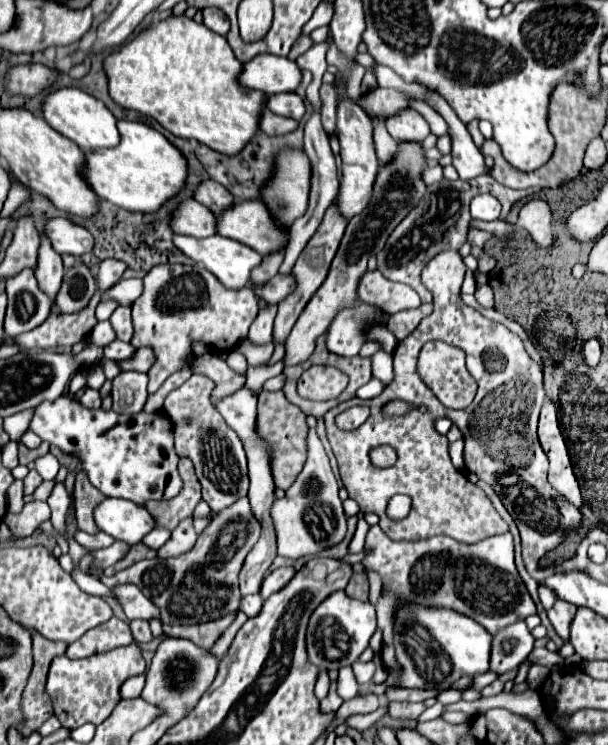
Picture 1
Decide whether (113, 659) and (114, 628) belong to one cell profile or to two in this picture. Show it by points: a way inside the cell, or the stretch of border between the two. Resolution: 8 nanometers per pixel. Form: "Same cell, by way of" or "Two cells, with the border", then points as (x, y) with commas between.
Two cells, with the border (66, 653), (68, 658), (79, 660), (97, 653), (108, 652), (108, 650), (113, 650), (120, 646), (127, 646), (134, 642)

